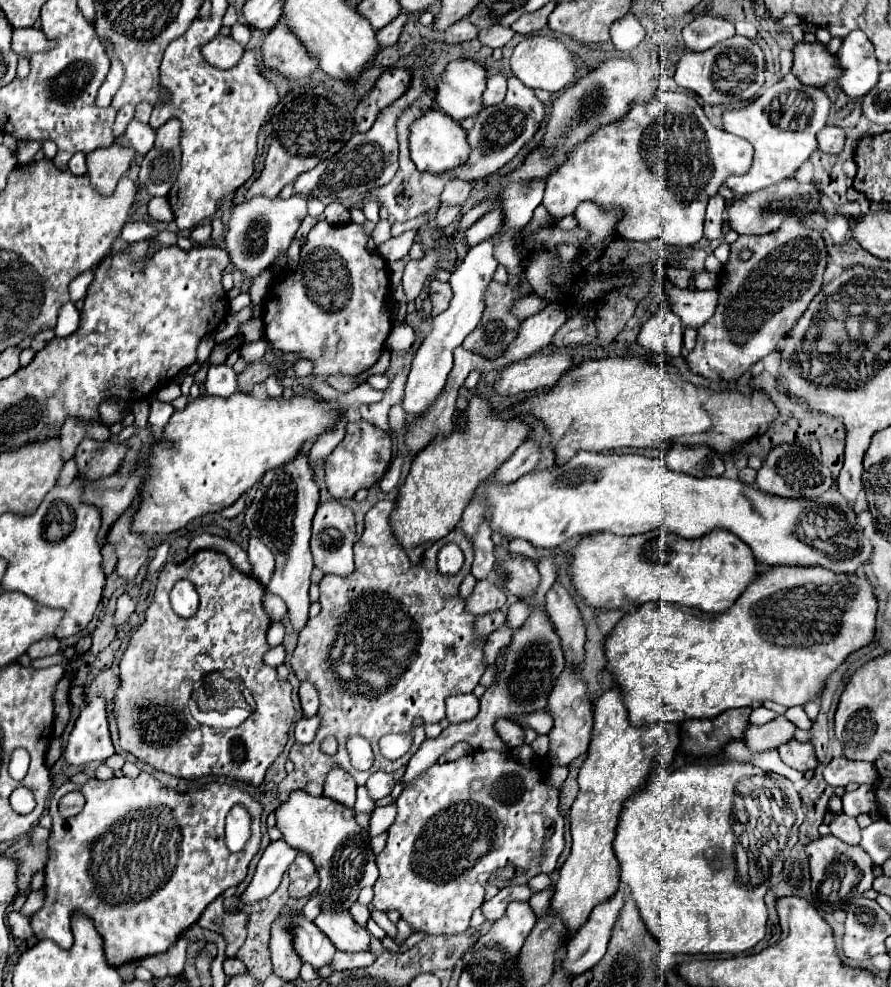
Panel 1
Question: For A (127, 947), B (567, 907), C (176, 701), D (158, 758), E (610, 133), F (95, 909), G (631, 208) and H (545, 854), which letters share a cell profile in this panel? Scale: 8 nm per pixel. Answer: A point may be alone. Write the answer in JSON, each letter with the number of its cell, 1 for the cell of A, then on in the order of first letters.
{"A":1,"B":2,"C":3,"D":3,"E":4,"F":1,"G":4,"H":5}

